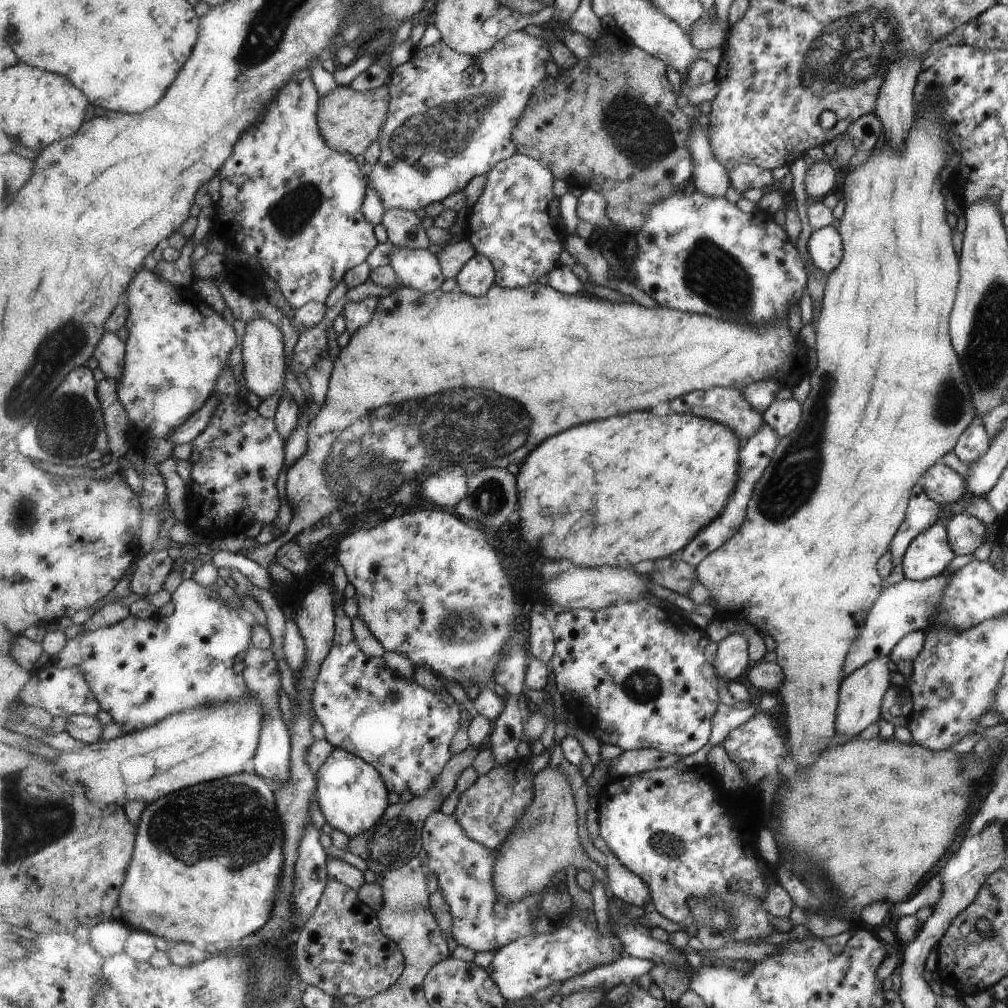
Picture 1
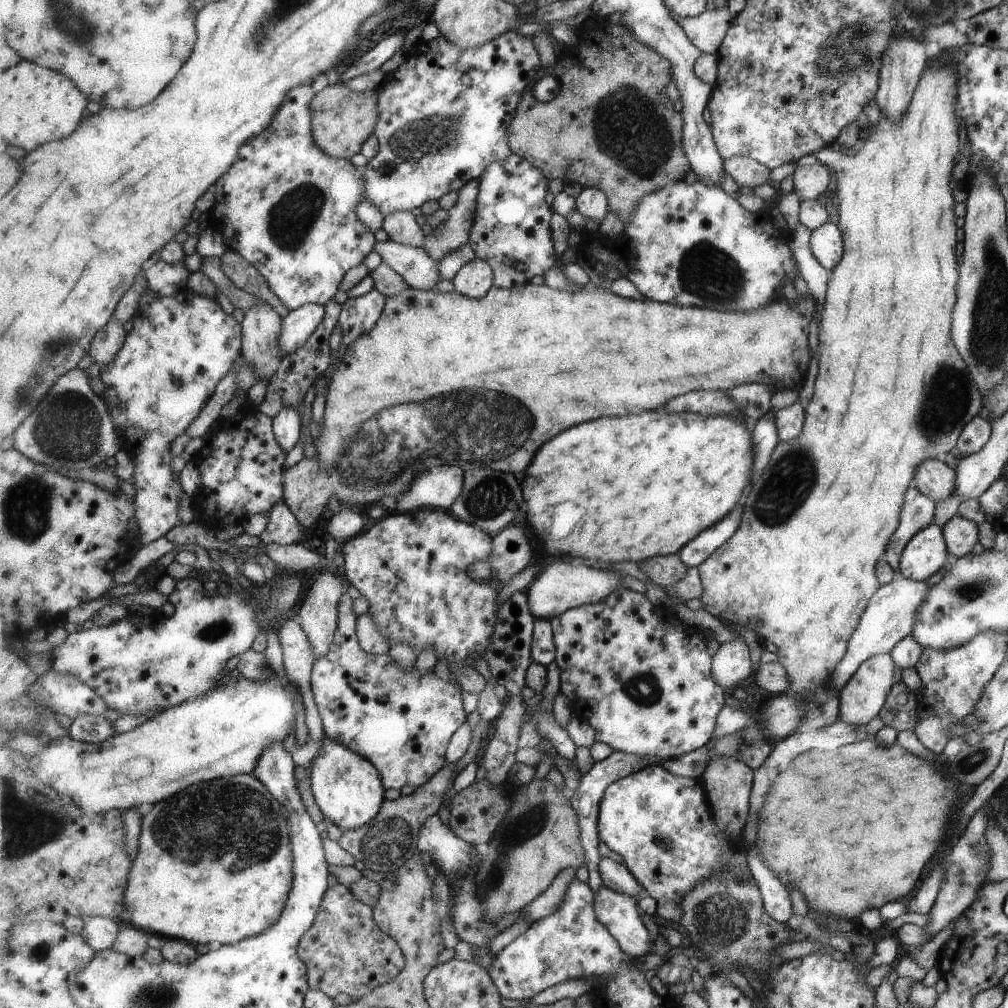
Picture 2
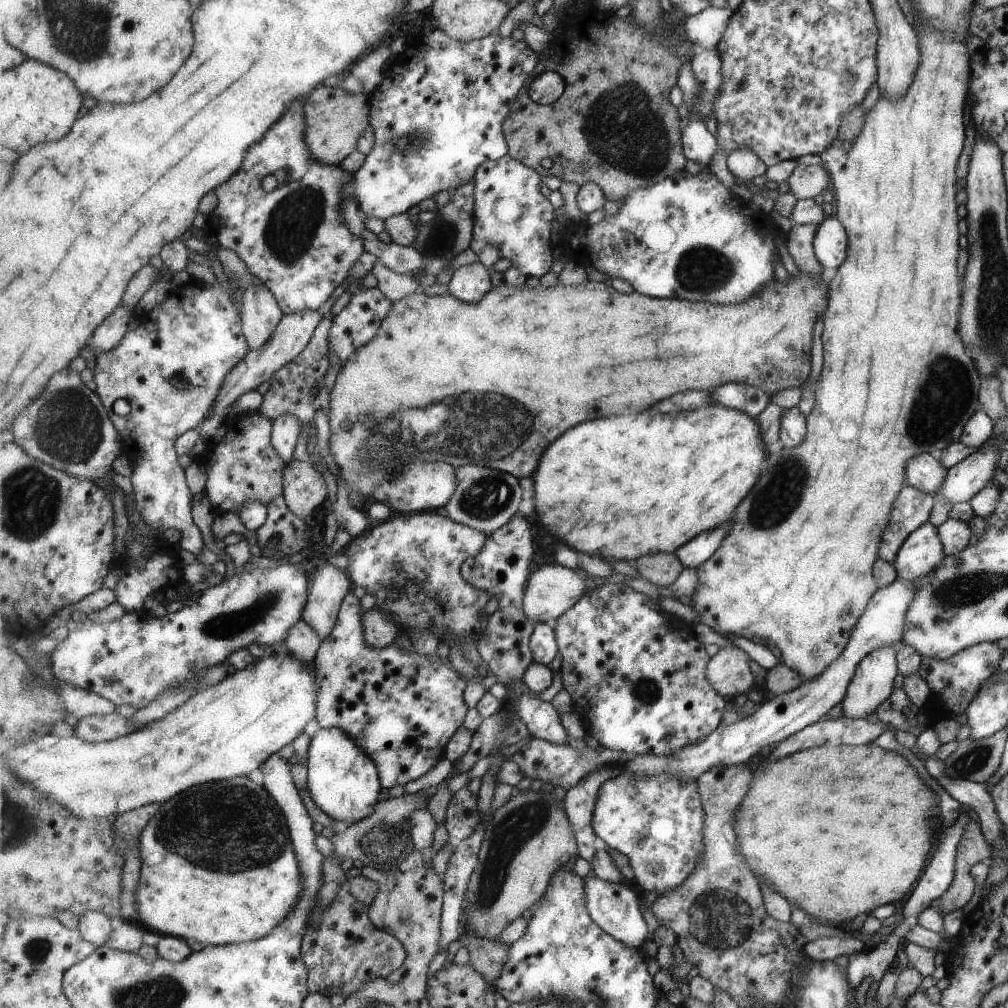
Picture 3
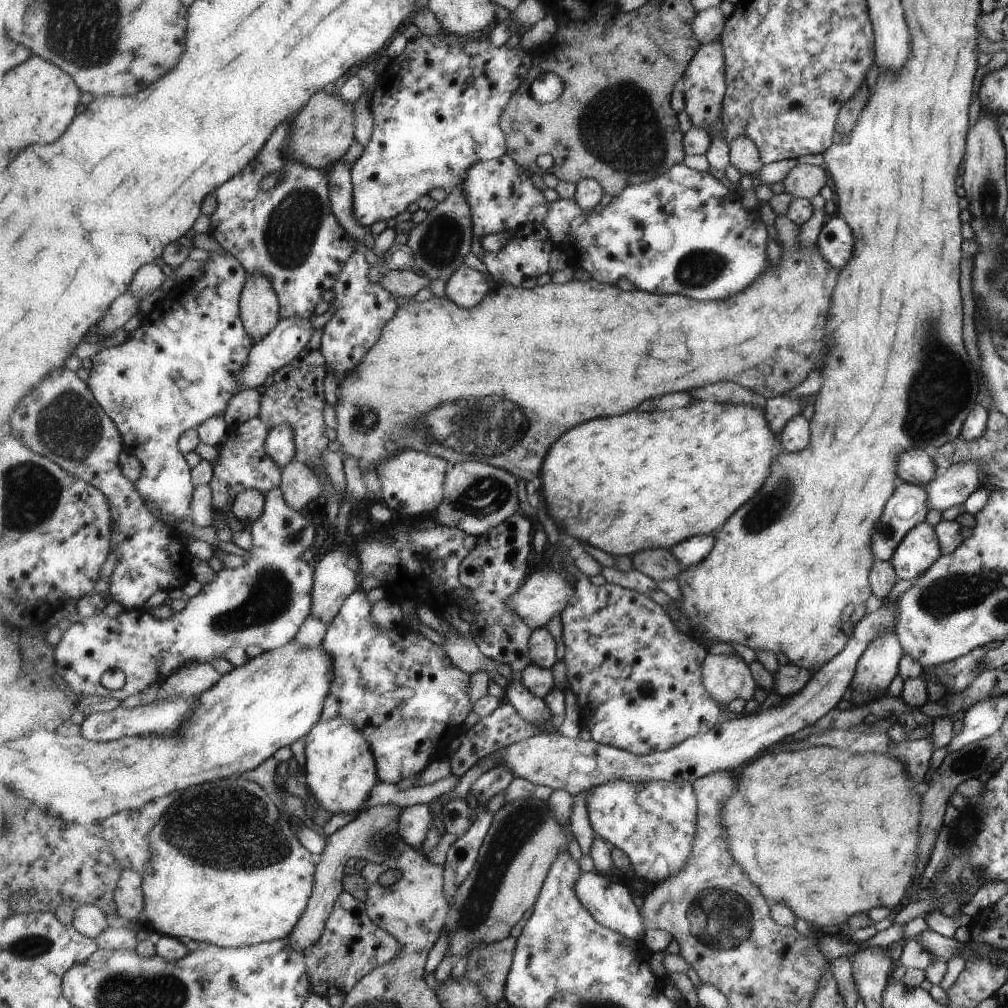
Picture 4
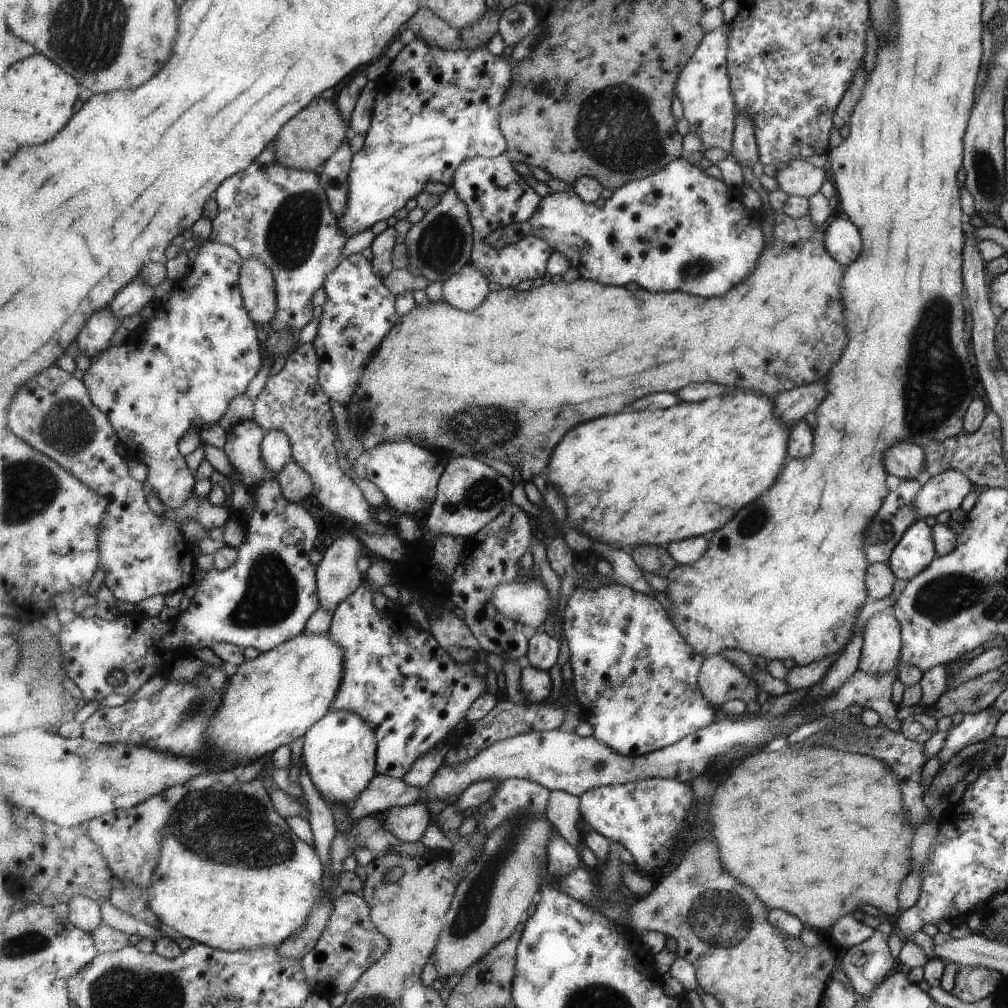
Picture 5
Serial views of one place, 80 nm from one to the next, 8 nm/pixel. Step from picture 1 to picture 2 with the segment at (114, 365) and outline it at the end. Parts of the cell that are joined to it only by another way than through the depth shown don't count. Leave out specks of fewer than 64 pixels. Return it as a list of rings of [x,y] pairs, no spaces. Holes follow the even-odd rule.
[[[113,318],[95,334],[89,356],[99,366],[111,364],[115,360],[115,354],[119,354],[119,350],[125,345],[127,336],[123,322],[119,318]]]

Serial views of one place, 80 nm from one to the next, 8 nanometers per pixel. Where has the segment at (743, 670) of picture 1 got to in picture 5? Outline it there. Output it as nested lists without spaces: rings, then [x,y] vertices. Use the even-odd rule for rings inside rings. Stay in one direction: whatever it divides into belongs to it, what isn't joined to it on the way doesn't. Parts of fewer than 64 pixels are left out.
[[[723,654],[706,658],[700,673],[699,690],[713,708],[724,706],[725,702],[734,699],[747,704],[757,702],[757,688],[752,678]]]

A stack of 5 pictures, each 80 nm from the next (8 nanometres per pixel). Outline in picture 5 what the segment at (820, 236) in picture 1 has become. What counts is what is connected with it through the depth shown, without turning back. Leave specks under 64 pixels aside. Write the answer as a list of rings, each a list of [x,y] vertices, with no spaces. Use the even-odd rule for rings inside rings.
[[[832,216],[825,227],[825,250],[841,262],[841,266],[847,266],[857,258],[859,248],[861,240],[857,228],[847,218]]]

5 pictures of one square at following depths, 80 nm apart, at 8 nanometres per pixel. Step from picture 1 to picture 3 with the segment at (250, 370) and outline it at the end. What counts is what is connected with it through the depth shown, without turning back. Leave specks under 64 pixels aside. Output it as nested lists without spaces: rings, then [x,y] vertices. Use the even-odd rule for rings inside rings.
[[[264,283],[244,290],[241,314],[251,350],[263,350],[285,316],[277,296]]]

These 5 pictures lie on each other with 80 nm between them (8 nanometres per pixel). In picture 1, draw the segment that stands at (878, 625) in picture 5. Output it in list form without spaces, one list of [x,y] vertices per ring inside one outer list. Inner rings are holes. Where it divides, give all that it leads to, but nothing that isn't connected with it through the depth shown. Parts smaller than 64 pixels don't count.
[[[888,657],[875,658],[849,674],[840,683],[840,700],[836,712],[835,732],[839,732],[841,736],[847,736],[847,738],[851,738],[851,736],[857,738],[859,732],[869,726],[871,722],[879,719],[879,702],[892,684],[892,672],[887,668],[888,661]]]

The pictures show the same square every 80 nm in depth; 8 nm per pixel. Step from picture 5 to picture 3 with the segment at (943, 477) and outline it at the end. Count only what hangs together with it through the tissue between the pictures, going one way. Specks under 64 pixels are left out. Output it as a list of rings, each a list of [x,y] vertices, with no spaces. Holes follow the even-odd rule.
[[[989,442],[975,449],[972,454],[947,468],[945,481],[933,492],[934,502],[945,500],[947,504],[969,501],[981,488],[989,485],[997,466],[997,450]]]

